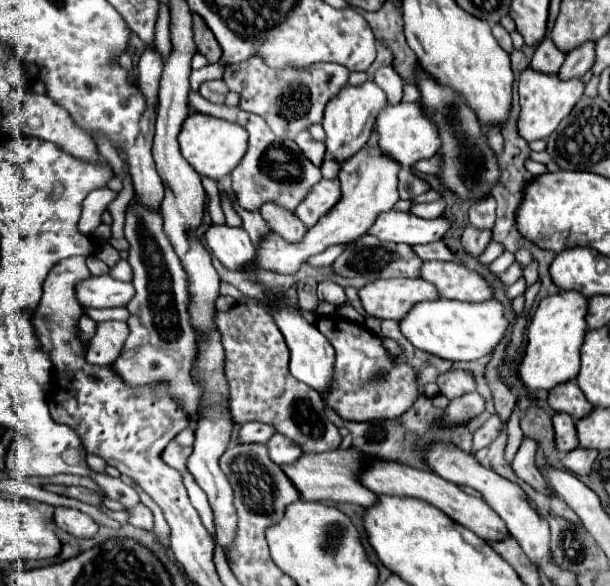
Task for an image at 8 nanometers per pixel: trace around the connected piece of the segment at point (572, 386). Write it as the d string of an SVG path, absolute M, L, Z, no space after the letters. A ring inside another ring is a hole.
M567 381L563 385L553 387L553 391L549 391L547 403L553 411L569 413L571 417L577 417L577 419L587 417L593 409L593 405L585 399L583 391L579 389L577 381Z

